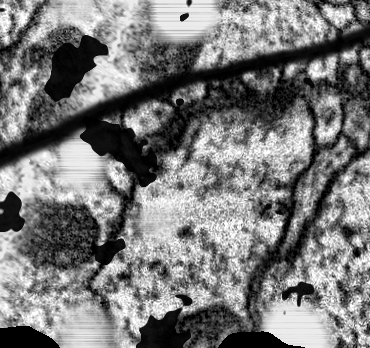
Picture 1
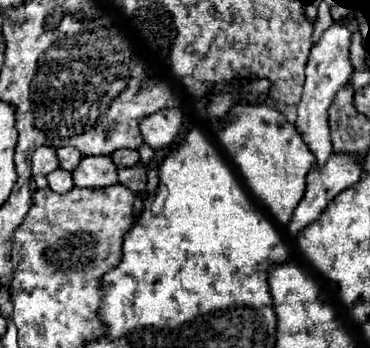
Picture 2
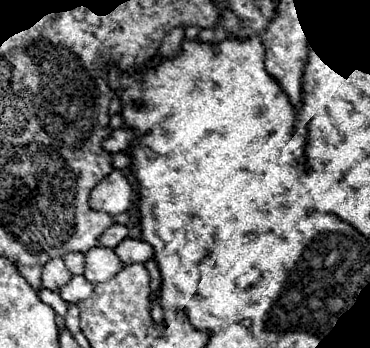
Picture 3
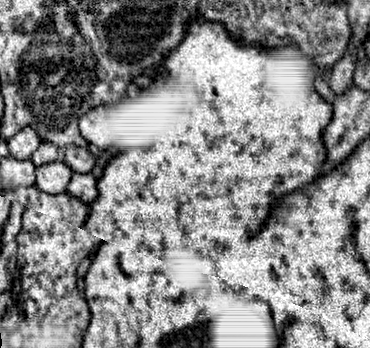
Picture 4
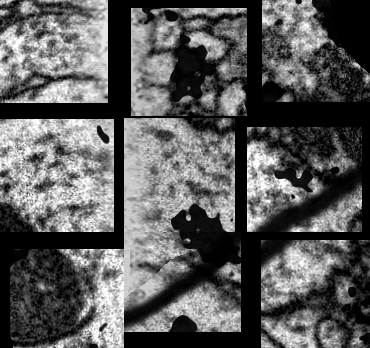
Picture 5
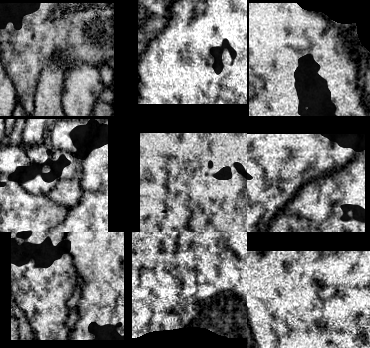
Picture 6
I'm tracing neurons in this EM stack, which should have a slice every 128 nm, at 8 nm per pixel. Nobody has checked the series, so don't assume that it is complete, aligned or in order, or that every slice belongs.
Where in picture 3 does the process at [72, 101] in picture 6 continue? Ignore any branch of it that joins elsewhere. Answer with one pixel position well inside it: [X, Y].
[113, 196]

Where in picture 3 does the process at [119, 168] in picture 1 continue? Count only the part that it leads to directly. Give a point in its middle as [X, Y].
[131, 251]

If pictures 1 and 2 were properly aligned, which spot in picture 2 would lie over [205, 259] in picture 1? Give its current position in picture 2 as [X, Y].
[223, 271]

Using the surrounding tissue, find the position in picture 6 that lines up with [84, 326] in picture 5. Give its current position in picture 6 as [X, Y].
[258, 328]

